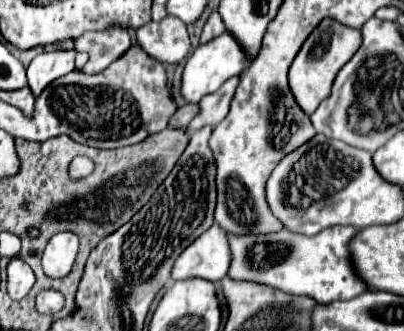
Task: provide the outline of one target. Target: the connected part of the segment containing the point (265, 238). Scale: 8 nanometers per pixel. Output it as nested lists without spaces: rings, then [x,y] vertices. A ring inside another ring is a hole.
[[[354,227],[326,229],[314,237],[298,235],[286,229],[278,233],[242,237],[226,233],[232,253],[228,277],[234,281],[254,281],[260,285],[270,285],[290,295],[304,295],[314,299],[316,303],[352,299],[358,293],[368,291],[368,287],[354,273],[354,267],[350,263],[348,241],[354,233]]]

